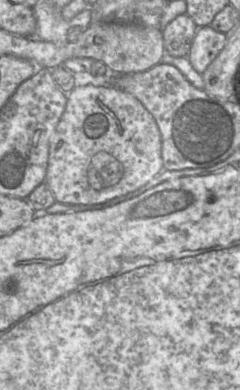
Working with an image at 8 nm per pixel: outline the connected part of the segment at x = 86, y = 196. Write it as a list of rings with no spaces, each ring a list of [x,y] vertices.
[[[111,85],[75,86],[50,138],[45,182],[59,203],[103,204],[158,176],[164,170],[161,152],[157,123],[133,95]]]

